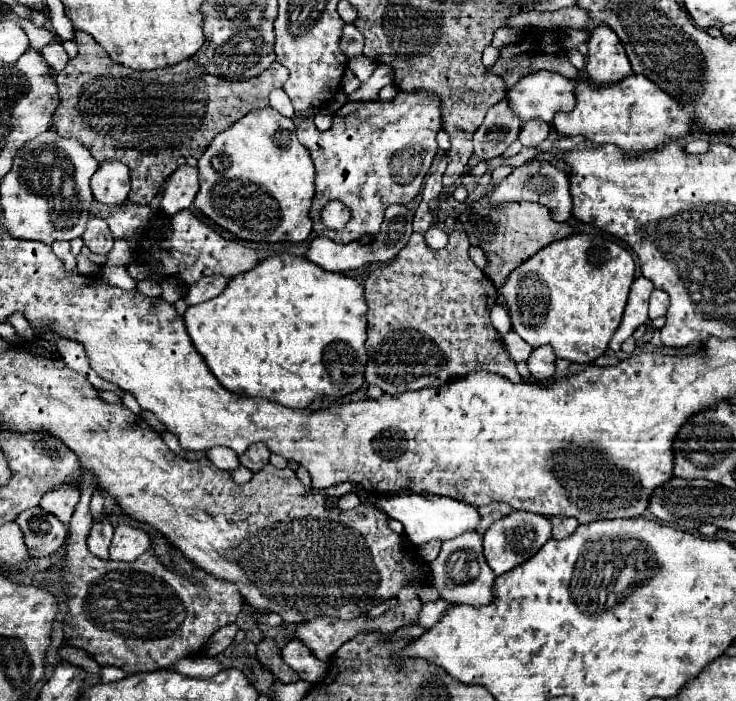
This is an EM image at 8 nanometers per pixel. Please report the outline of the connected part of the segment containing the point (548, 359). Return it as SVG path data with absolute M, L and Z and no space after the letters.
M542 345L542 347L536 347L530 357L528 357L528 371L540 379L540 381L546 381L554 375L554 351L550 349L550 345Z

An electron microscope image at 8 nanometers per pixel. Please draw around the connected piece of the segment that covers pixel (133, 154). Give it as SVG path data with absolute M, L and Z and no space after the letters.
M74 31L74 41L78 45L78 55L70 59L66 67L56 75L60 105L54 111L52 121L60 135L78 139L98 161L116 159L128 165L132 181L128 199L140 205L150 203L162 181L176 171L178 157L198 159L220 131L228 129L252 109L266 107L268 93L276 87L284 87L288 79L288 69L280 63L272 63L262 75L250 81L224 81L214 75L204 75L192 61L182 61L166 69L134 71L112 61L98 45L98 41L94 41L94 37L86 35L84 31Z

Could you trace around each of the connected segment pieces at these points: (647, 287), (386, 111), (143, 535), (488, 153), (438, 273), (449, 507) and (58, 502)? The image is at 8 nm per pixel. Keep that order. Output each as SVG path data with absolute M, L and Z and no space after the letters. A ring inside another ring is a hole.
M638 277L630 289L630 297L624 309L624 317L622 323L618 327L618 331L614 333L612 341L610 341L610 349L612 351L620 351L620 345L634 333L634 329L638 329L640 325L648 323L648 299L650 293L654 291L654 285L646 279L646 277Z
M400 91L396 99L386 101L386 103L380 103L380 101L346 103L344 109L334 115L332 127L328 131L318 131L314 125L314 117L302 117L296 129L298 141L310 151L310 157L316 165L316 195L310 207L310 219L314 223L314 233L328 237L336 243L352 243L368 235L370 237L378 235L386 207L392 203L406 205L420 193L426 173L438 151L436 131L442 127L440 117L442 115L440 115L438 97L430 97L430 93L406 93L406 91ZM332 199L342 201L352 211L352 219L342 231L330 231L322 227L320 223L320 209Z
M120 523L114 529L112 545L110 545L110 559L114 561L134 561L150 547L150 535L138 527Z
M504 99L488 111L484 123L474 133L472 163L502 155L518 139L518 133L520 121L514 117L514 113L510 113L510 107Z
M450 231L446 249L432 249L426 245L420 233L412 233L408 245L388 265L372 271L364 281L364 299L368 305L368 339L366 339L366 381L378 385L388 395L400 395L404 391L416 391L424 387L438 387L454 377L468 375L472 371L490 371L508 377L510 381L522 381L516 371L516 363L504 349L502 337L490 323L490 307L498 299L494 283L474 265L468 257L468 235L462 231Z
M392 493L378 497L378 505L390 519L396 519L404 525L404 533L410 537L414 545L424 545L428 541L448 541L462 533L476 531L480 525L480 513L474 505L442 495Z
M64 481L44 493L40 507L54 513L62 523L70 523L70 517L78 501L80 501L80 487Z

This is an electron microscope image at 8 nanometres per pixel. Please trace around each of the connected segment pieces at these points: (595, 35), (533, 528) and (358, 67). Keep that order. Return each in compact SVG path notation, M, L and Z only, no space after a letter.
M602 23L590 33L588 47L586 75L592 83L616 83L632 73L620 37L608 25Z
M514 511L510 513L510 517L502 517L494 525L490 525L490 529L484 533L484 557L494 575L502 575L514 569L516 565L528 561L552 537L550 531L552 525L546 517L528 511Z
M358 57L358 59L352 59L350 63L348 63L348 67L356 73L356 77L360 79L360 83L366 83L370 77L372 77L372 73L374 73L374 69L376 69L376 65L374 65L374 61L370 61L368 57Z

